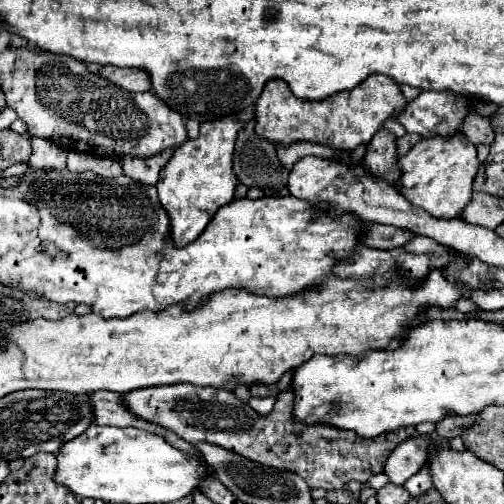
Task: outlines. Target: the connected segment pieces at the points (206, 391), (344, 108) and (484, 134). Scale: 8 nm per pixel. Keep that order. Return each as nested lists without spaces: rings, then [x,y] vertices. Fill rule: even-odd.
[[[191,384],[151,386],[143,390],[131,390],[123,396],[123,404],[131,414],[165,426],[179,434],[179,438],[197,446],[199,442],[211,442],[225,450],[231,450],[247,460],[297,472],[311,488],[343,490],[347,482],[367,482],[371,476],[381,474],[393,448],[415,434],[415,428],[393,430],[375,438],[359,438],[353,430],[339,430],[329,424],[305,424],[293,416],[293,390],[283,390],[269,416],[259,416],[249,404],[243,404],[233,392],[219,388],[199,388]]]
[[[371,74],[363,84],[353,90],[343,90],[325,100],[301,100],[289,90],[287,82],[273,78],[263,88],[257,100],[255,112],[255,132],[271,142],[291,144],[297,140],[327,144],[331,148],[355,150],[359,144],[369,142],[369,138],[381,128],[381,124],[391,118],[395,110],[405,106],[405,98],[391,78],[385,74]]]
[[[469,114],[463,118],[463,128],[461,132],[469,138],[473,144],[491,144],[493,142],[493,128],[489,118],[479,116],[479,114]]]

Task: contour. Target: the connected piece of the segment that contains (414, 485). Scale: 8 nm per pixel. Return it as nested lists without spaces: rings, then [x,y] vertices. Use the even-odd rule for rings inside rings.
[[[423,466],[423,470],[417,472],[415,476],[411,476],[411,478],[405,482],[403,488],[405,488],[411,496],[419,496],[419,494],[425,494],[431,486],[433,486],[433,480],[431,480],[429,466]]]

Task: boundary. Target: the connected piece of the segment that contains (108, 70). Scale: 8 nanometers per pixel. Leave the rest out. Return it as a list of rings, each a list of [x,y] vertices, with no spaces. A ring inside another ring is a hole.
[[[103,66],[99,72],[103,78],[113,84],[129,90],[129,92],[145,92],[151,90],[151,78],[147,78],[147,70],[135,68],[119,68],[119,66]]]

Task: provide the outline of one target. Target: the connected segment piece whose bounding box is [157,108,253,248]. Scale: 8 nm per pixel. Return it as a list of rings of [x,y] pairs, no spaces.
[[[247,108],[237,116],[203,122],[199,138],[187,140],[183,146],[179,146],[173,158],[161,170],[161,178],[157,182],[159,202],[169,216],[171,240],[177,248],[183,248],[193,240],[197,240],[197,236],[205,230],[213,214],[221,206],[233,200],[237,178],[231,170],[231,156],[237,132],[251,118],[253,118],[253,108]]]

